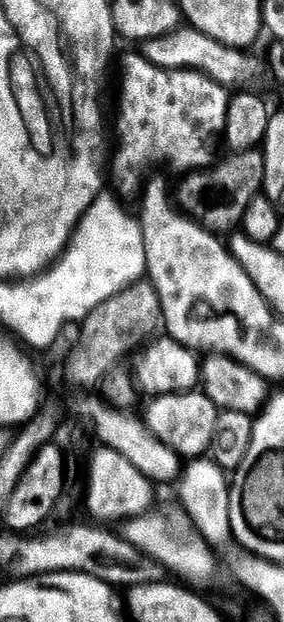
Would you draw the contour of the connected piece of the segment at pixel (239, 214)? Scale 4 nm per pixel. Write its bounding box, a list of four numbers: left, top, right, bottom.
[174,150,264,237]

